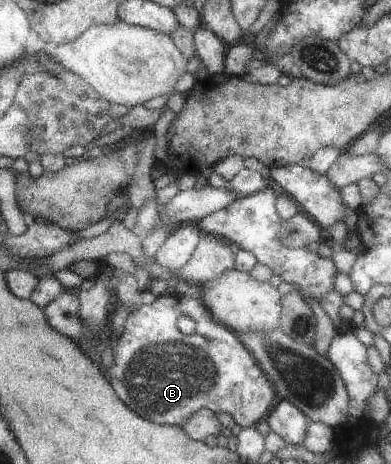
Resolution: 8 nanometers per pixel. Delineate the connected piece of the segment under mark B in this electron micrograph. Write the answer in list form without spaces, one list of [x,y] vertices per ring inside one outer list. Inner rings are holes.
[[[161,294],[151,304],[139,306],[125,318],[123,332],[116,343],[113,364],[102,368],[102,375],[109,380],[113,392],[125,406],[149,422],[181,427],[193,412],[205,409],[212,414],[224,412],[231,415],[240,427],[253,427],[267,418],[273,410],[273,402],[277,401],[272,383],[255,362],[253,354],[239,342],[237,334],[214,321],[198,295]],[[181,316],[195,322],[191,334],[181,334],[176,327],[177,318]]]

